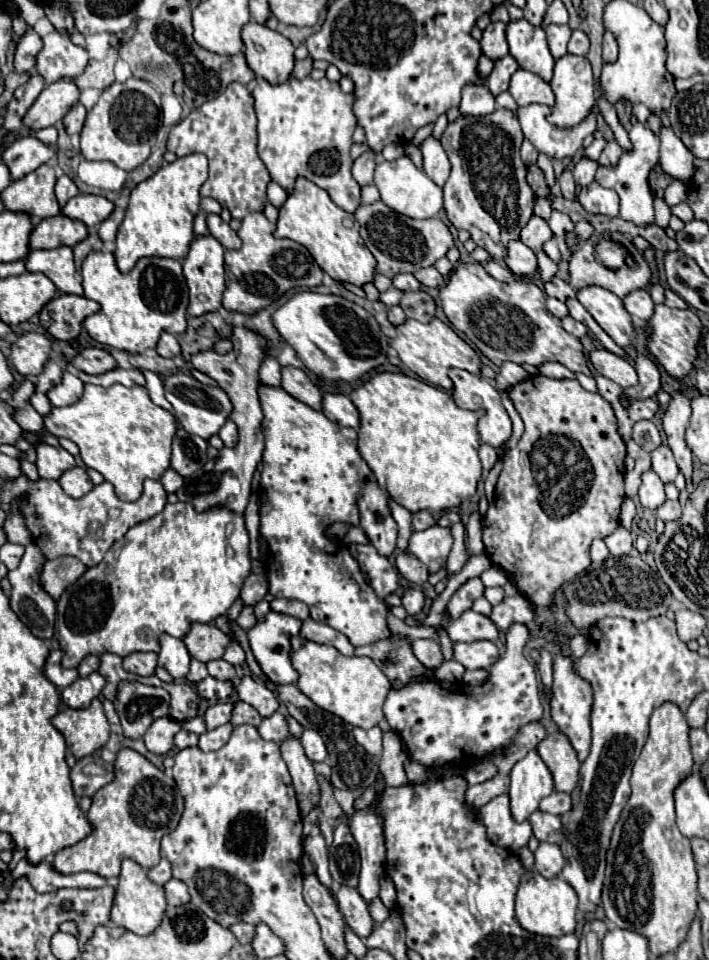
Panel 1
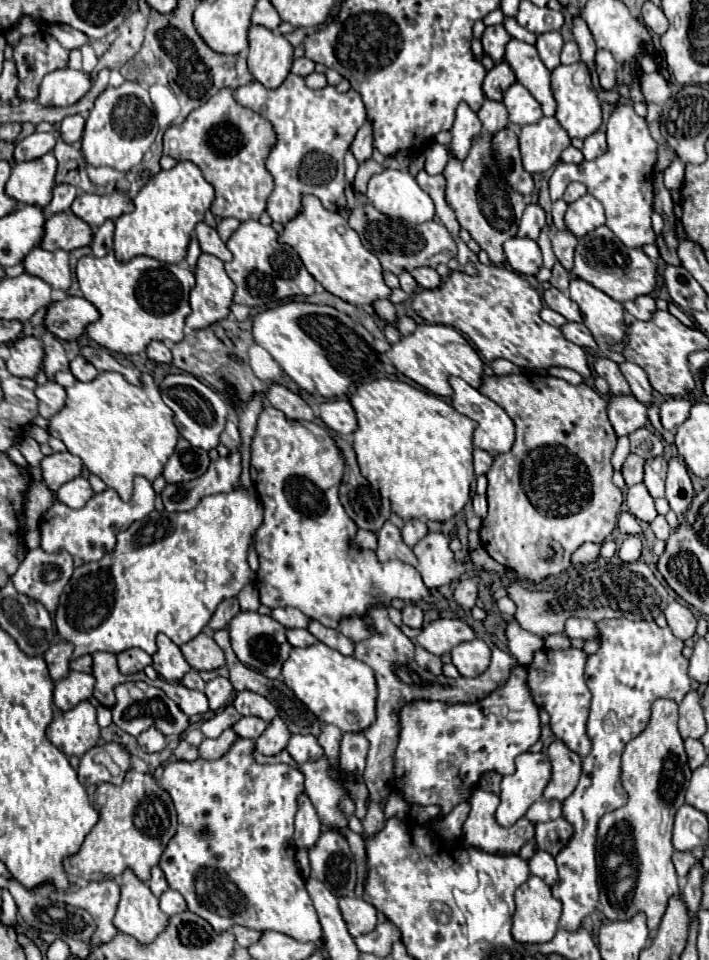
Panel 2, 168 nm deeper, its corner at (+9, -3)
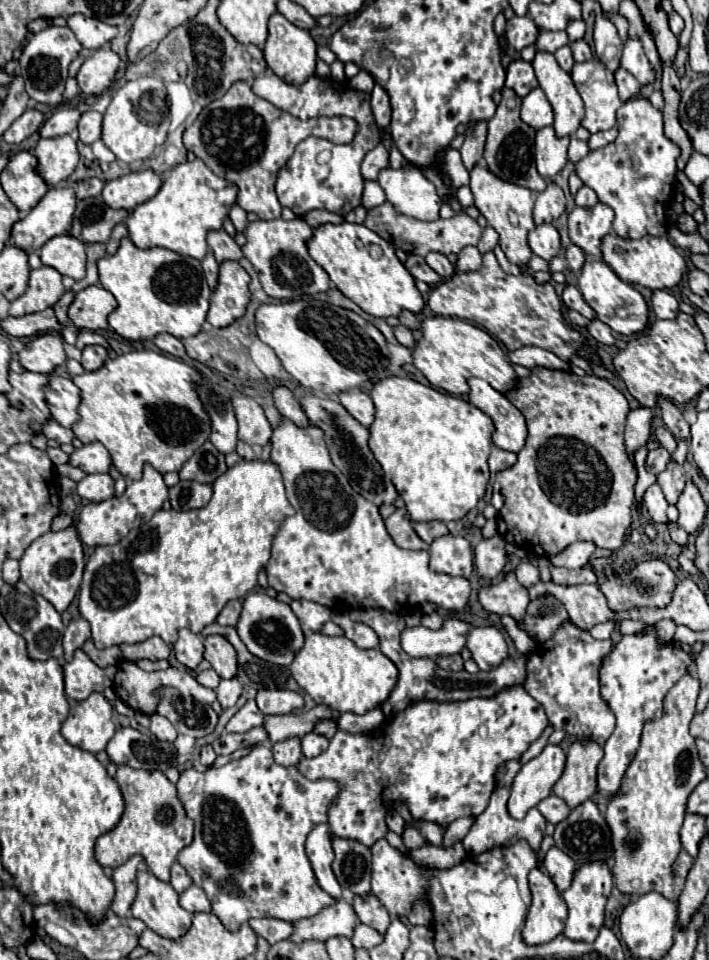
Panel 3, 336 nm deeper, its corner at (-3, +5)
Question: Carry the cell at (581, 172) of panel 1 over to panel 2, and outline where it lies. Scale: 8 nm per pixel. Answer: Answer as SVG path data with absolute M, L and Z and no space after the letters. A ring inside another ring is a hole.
M574 182L574 184L570 184L570 186L566 188L566 192L564 192L564 200L570 204L570 202L578 200L578 198L580 198L580 196L584 196L584 194L586 194L586 186L584 186L584 184Z

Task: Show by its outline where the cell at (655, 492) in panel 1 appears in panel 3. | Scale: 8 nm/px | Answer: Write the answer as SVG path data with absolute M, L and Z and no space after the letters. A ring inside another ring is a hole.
M652 484L646 492L644 492L644 506L646 506L646 512L650 514L652 522L656 524L664 524L666 522L666 508L668 508L668 502L660 490L658 484Z

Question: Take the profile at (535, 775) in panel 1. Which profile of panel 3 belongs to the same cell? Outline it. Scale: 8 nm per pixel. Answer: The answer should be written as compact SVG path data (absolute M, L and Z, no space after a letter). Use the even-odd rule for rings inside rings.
M546 744L536 758L520 768L512 782L508 800L508 812L512 818L522 820L530 808L550 796L552 786L564 772L564 762L566 754L562 748Z

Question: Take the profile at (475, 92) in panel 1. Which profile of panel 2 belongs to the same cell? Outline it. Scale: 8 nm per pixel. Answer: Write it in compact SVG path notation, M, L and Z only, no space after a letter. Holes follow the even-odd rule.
M462 102L458 106L456 122L452 126L452 142L450 142L452 154L458 156L460 160L464 160L470 150L472 138L478 136L480 132L482 132L482 122L480 122L478 114L466 102Z

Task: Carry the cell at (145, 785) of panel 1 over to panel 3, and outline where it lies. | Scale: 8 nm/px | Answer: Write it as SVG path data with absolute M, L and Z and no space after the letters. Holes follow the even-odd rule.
M118 766L116 782L122 790L126 810L114 830L100 836L96 842L96 860L104 868L118 868L128 858L142 854L150 872L162 880L170 882L170 866L182 848L192 842L194 822L186 816L180 800L176 798L176 786L160 772L146 772L136 768Z

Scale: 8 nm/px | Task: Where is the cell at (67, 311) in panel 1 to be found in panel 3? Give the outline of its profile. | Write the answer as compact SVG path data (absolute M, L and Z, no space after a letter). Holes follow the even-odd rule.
M88 286L80 290L68 308L68 318L86 330L108 328L108 314L116 308L116 298L102 286Z

